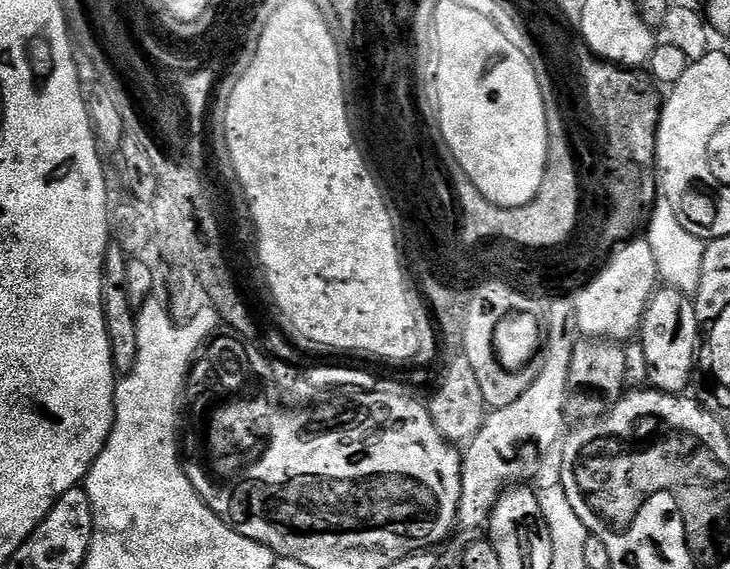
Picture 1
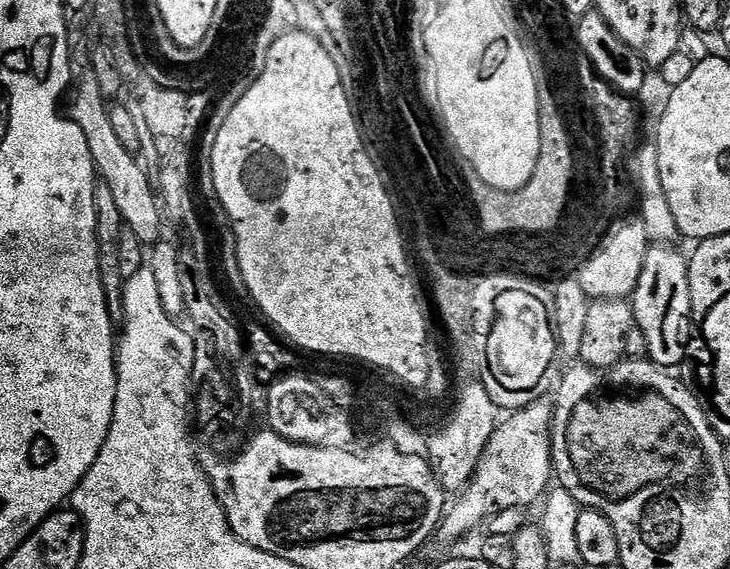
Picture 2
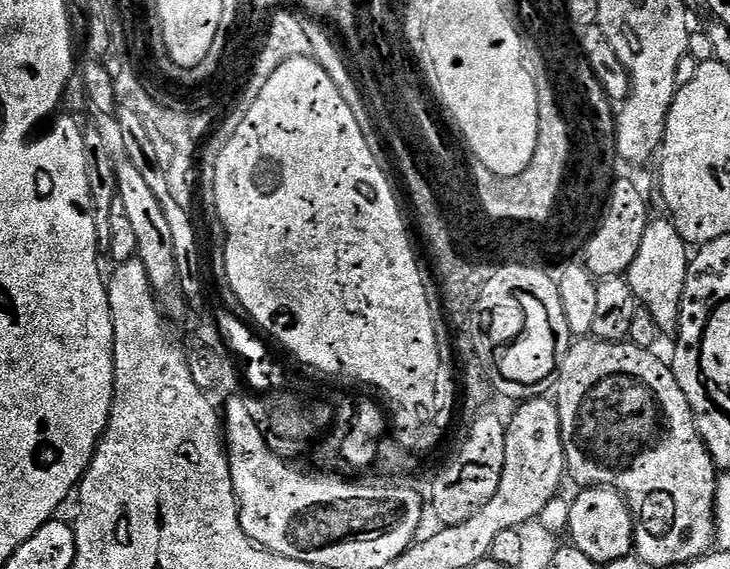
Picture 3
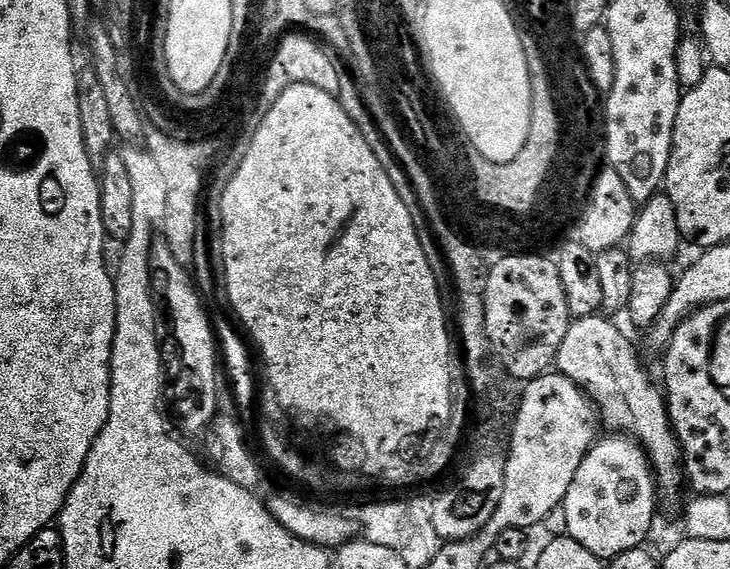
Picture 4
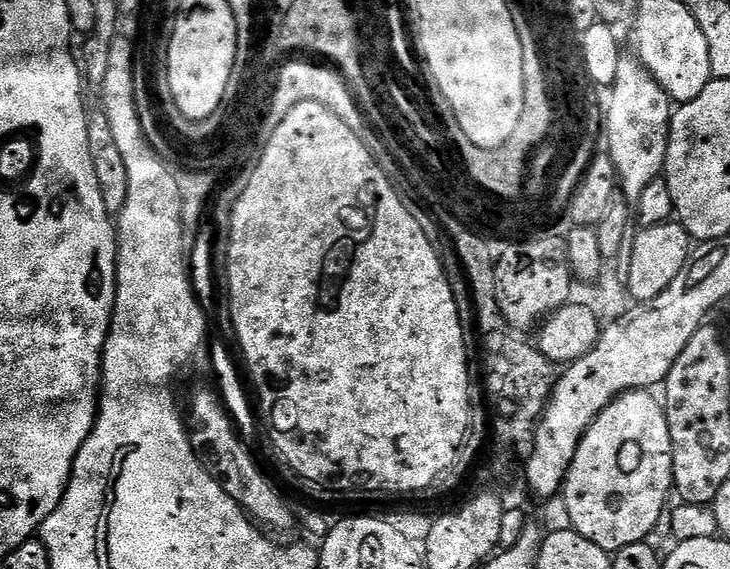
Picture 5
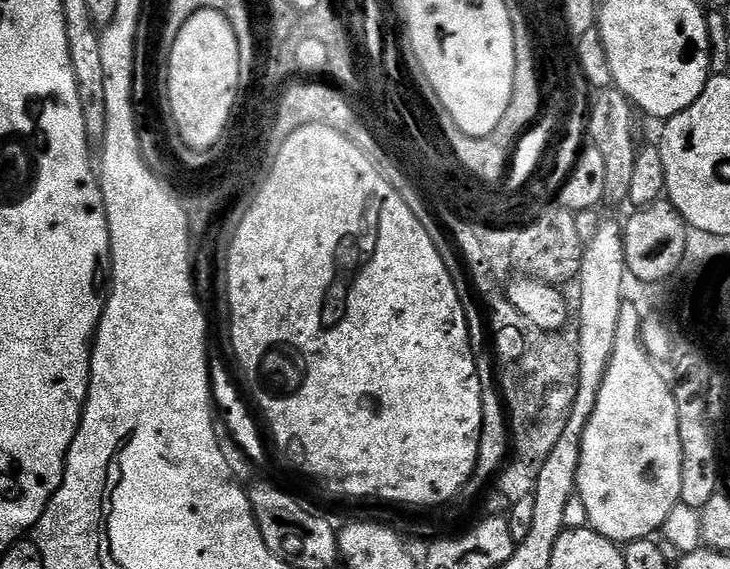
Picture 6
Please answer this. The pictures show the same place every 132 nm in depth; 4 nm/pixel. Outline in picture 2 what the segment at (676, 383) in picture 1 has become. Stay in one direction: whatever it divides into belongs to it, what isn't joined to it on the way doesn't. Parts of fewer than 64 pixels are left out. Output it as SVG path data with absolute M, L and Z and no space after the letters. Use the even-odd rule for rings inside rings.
M676 246L649 247L642 274L638 278L638 286L632 292L630 303L636 316L636 327L646 336L647 359L665 370L679 369L684 364L684 355L688 352L688 335L694 328L688 260L685 253L683 256Z

